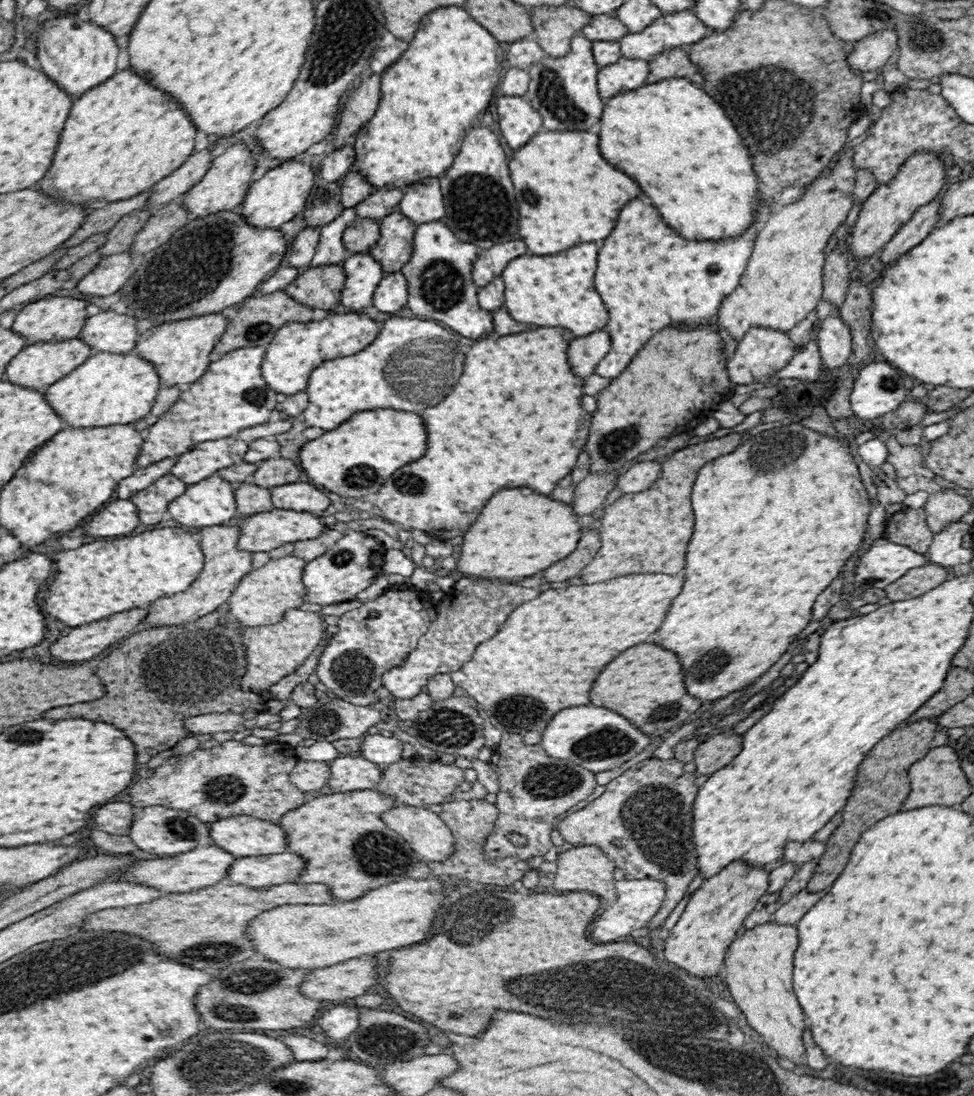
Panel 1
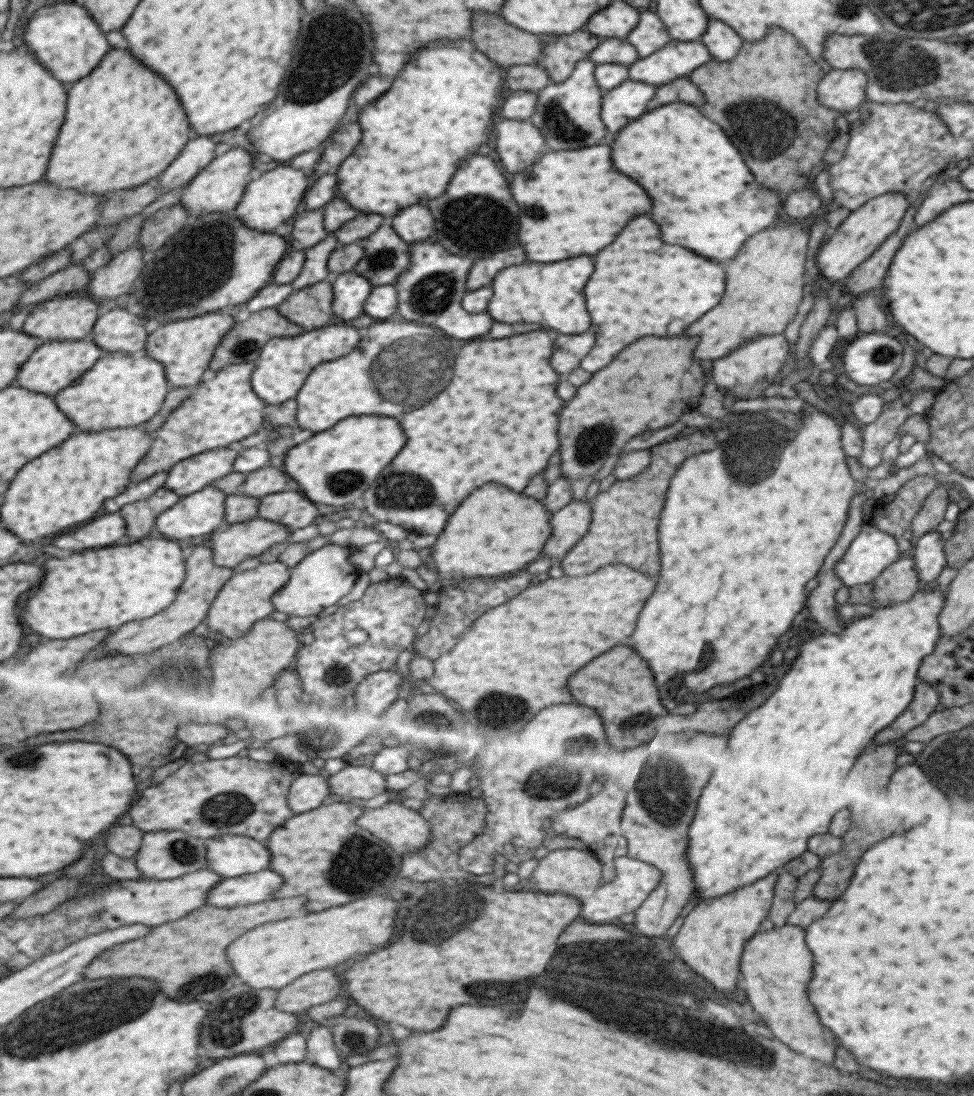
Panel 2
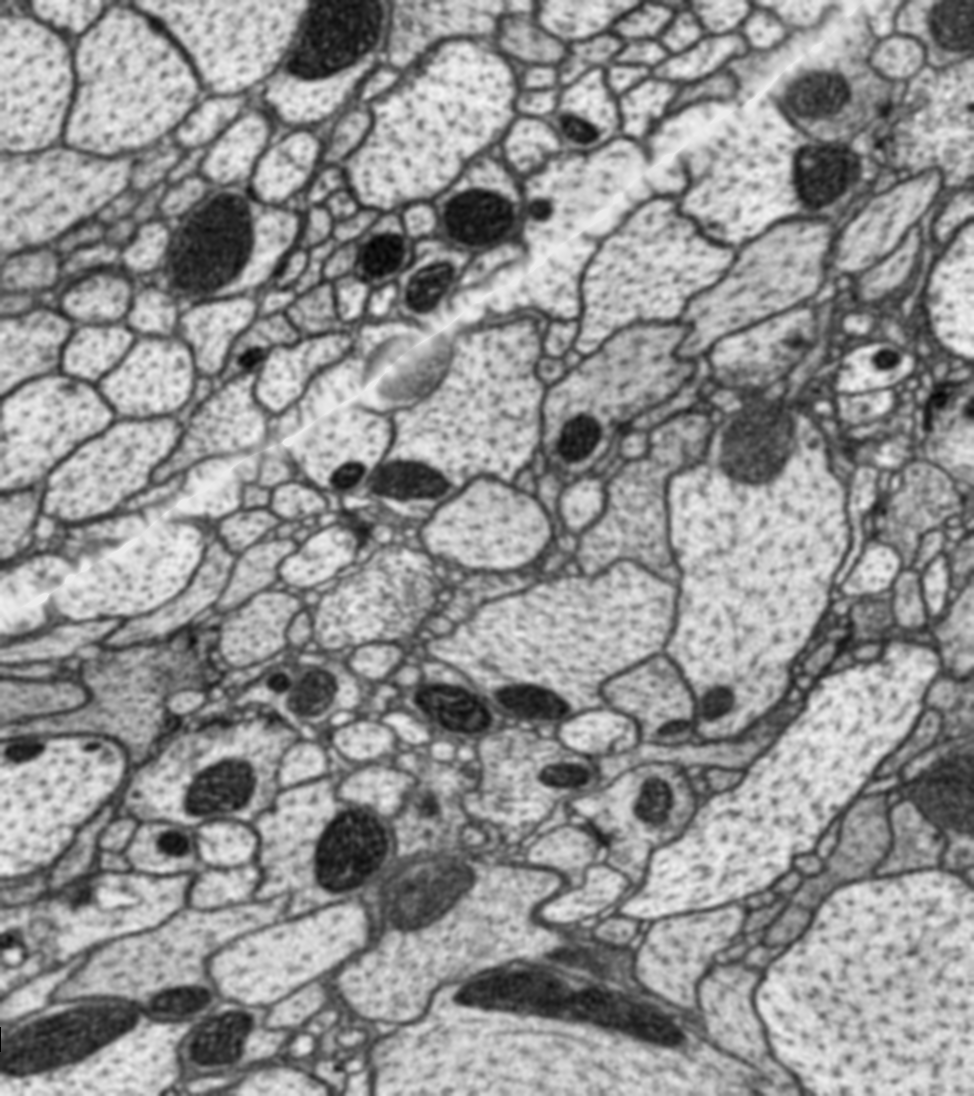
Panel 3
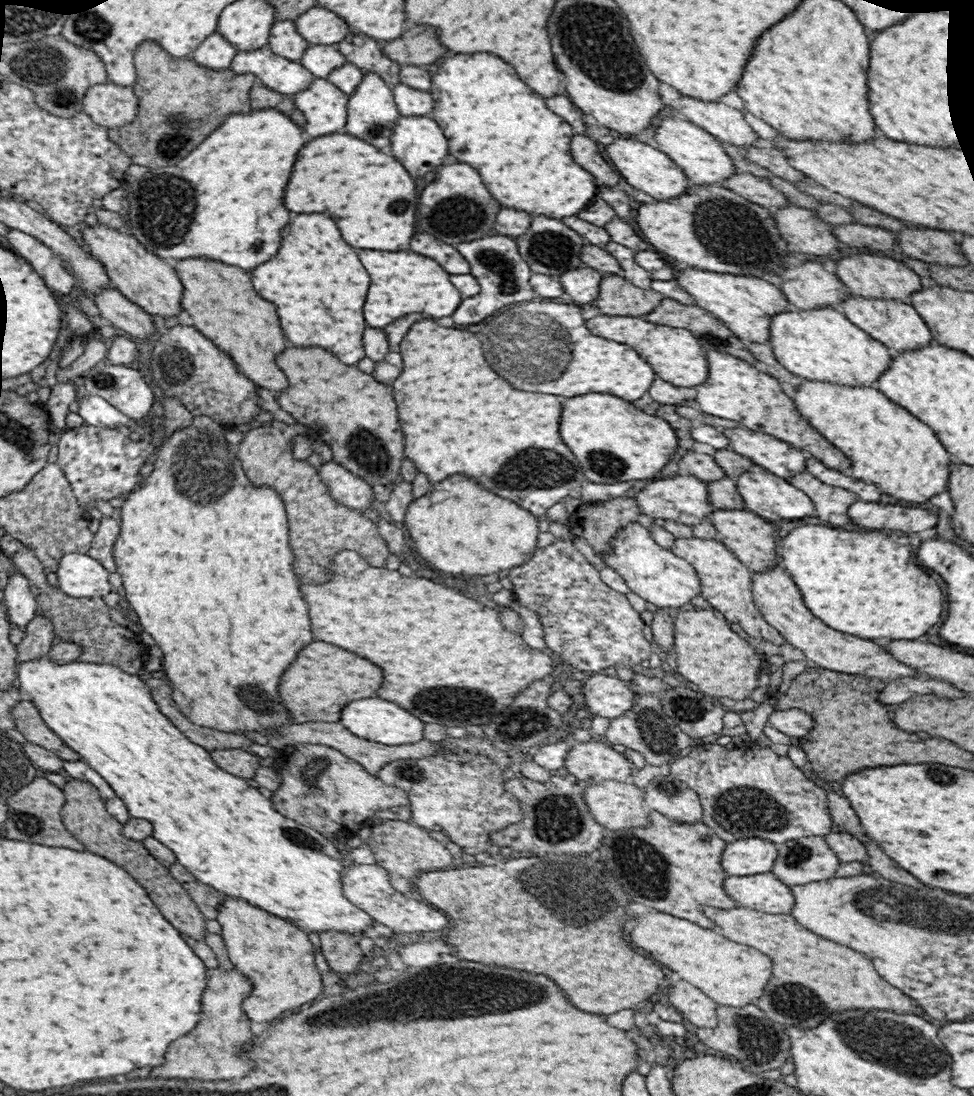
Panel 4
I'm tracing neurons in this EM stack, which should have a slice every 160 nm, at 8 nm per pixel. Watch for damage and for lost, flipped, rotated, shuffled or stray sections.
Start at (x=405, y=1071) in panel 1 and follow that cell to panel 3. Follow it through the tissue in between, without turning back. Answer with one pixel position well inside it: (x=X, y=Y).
(x=356, y=1095)

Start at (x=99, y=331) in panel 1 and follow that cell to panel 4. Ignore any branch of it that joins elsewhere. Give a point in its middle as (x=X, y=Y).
(x=809, y=287)

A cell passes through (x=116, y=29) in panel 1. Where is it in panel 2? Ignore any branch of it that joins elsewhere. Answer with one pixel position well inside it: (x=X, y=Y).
(x=111, y=2)

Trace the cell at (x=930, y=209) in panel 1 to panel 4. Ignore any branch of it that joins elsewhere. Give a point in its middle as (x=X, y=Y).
(x=116, y=309)

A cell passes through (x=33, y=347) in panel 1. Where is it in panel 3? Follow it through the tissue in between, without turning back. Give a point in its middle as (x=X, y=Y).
(x=93, y=351)

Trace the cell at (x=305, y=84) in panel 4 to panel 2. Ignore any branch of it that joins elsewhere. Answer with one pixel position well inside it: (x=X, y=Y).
(x=677, y=60)

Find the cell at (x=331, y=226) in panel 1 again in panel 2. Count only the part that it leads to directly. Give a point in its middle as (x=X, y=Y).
(x=314, y=270)

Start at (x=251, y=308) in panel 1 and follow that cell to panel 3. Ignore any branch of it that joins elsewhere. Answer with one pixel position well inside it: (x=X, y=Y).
(x=249, y=352)

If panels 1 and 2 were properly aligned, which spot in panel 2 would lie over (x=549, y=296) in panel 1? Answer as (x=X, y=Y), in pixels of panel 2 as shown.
(x=537, y=296)

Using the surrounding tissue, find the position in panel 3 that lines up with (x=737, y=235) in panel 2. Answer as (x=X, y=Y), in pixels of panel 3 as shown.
(x=772, y=204)

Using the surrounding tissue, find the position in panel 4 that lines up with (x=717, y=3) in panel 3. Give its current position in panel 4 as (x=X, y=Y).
(x=262, y=6)

